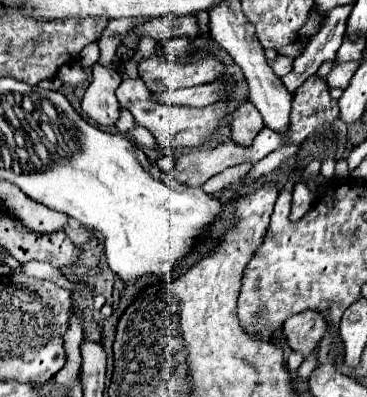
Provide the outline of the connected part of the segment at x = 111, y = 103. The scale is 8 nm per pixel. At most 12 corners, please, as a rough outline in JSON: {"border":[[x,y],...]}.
{"border":[[95,64],[81,108],[95,124],[115,126],[122,78]]}

